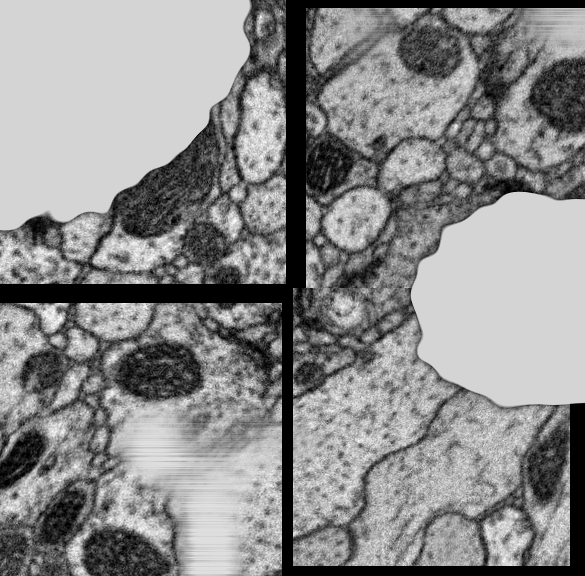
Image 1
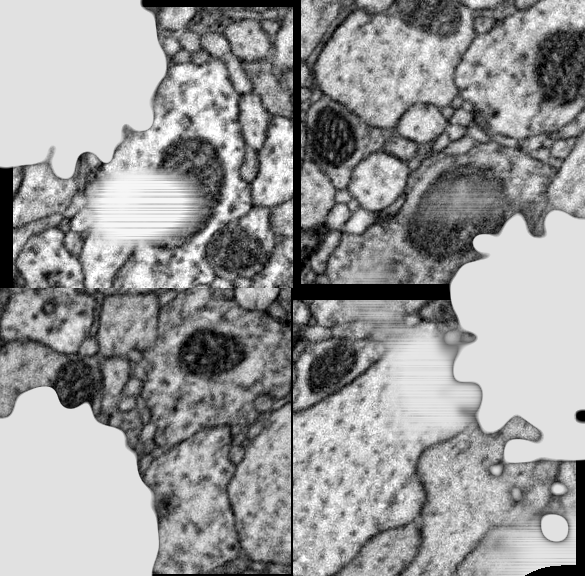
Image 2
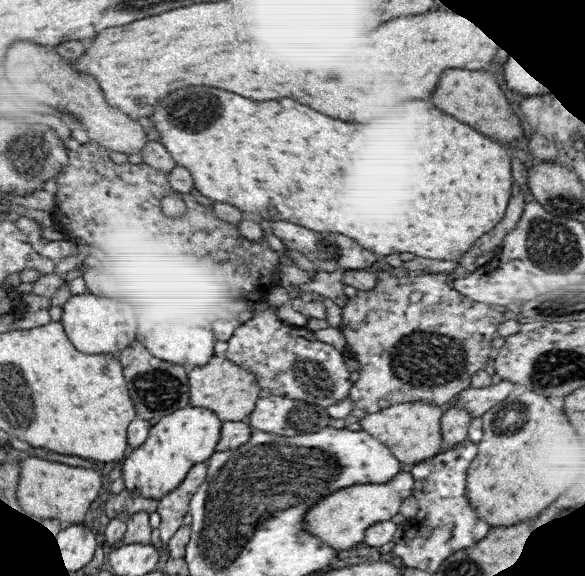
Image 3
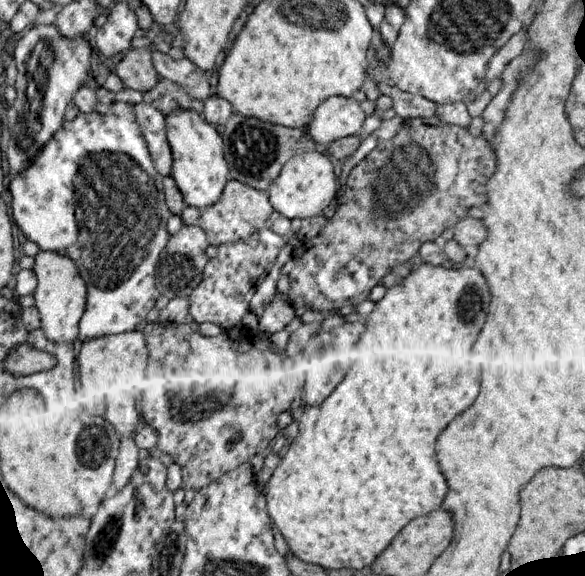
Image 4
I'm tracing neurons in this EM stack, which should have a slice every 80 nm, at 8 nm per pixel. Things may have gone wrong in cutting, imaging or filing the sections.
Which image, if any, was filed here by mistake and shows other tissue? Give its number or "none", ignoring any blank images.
none

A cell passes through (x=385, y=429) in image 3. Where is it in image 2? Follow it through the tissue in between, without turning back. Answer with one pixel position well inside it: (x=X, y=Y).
(x=128, y=322)

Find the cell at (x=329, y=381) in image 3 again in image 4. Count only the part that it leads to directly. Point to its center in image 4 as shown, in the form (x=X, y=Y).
(x=230, y=278)

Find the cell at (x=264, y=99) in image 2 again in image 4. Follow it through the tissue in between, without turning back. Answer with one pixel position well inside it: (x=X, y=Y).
(x=166, y=97)

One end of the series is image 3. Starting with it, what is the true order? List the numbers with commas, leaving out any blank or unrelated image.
3, 1, 4, 2

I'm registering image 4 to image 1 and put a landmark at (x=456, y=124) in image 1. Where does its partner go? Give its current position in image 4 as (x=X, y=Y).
(x=361, y=74)

